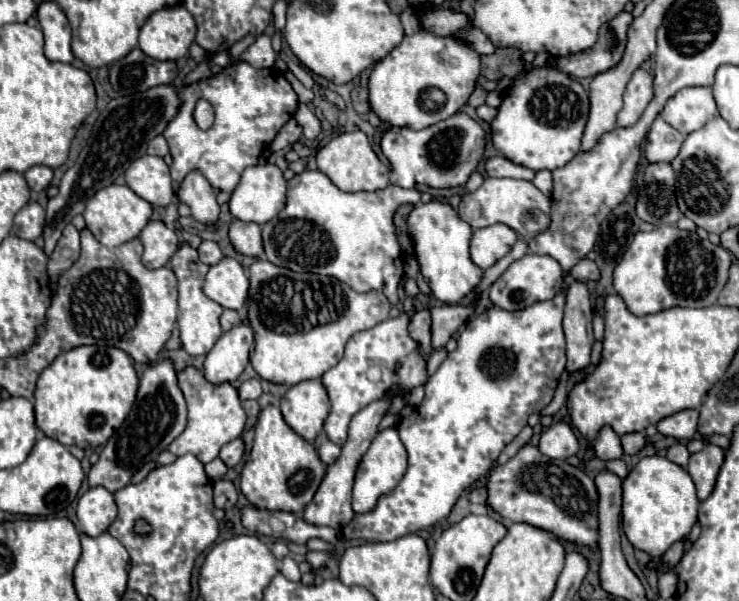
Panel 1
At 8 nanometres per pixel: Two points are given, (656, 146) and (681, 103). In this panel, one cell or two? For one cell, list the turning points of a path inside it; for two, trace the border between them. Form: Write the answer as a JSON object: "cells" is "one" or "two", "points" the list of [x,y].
{"cells":"two","points":[[660,116],[669,125],[671,125],[671,127],[674,127],[675,129],[677,129],[677,131],[680,131],[684,136],[686,136]]}

